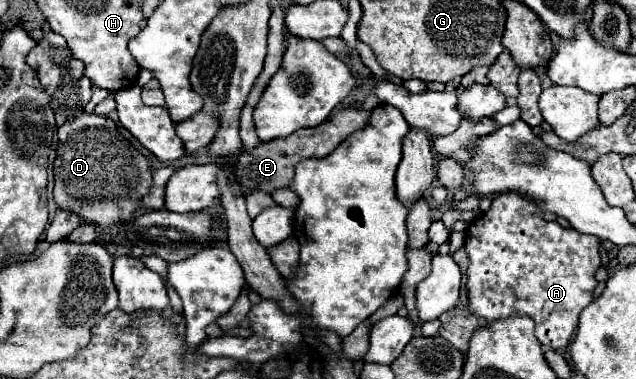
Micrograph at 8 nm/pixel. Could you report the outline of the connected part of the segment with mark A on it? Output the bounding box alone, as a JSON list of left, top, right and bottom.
[464,192,602,350]

